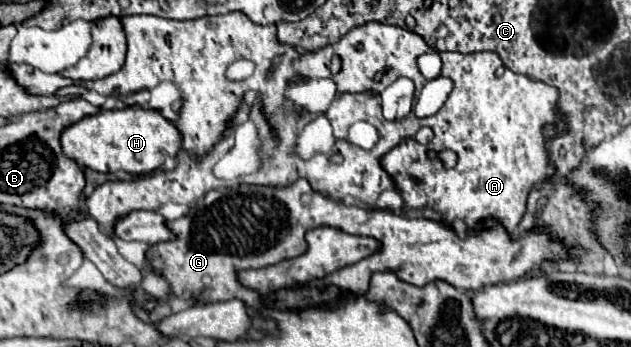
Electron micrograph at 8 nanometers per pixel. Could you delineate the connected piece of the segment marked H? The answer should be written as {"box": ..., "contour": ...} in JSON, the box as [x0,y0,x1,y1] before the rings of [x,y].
{"box":[61,108,181,174],"contour":[[[123,108],[123,110],[99,110],[93,116],[85,116],[61,132],[63,154],[75,160],[81,168],[97,172],[125,170],[129,174],[143,174],[159,168],[165,162],[165,154],[175,158],[181,150],[179,130],[165,120],[159,112],[147,108]]]}

